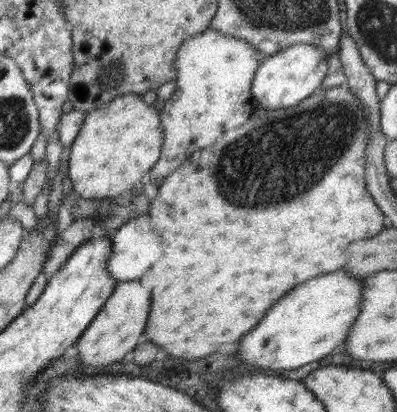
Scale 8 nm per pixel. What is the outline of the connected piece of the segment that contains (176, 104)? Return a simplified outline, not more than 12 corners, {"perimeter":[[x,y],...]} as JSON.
{"perimeter":[[211,28],[181,44],[160,111],[158,188],[258,109],[258,51]]}

